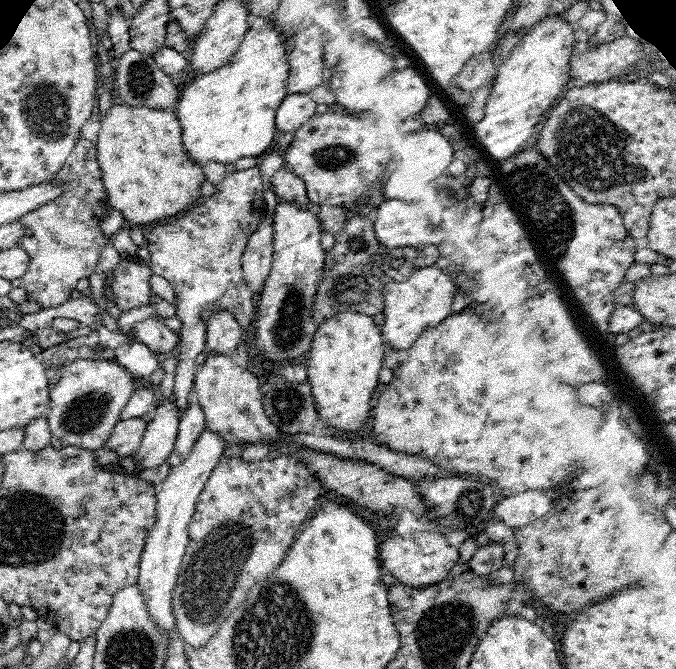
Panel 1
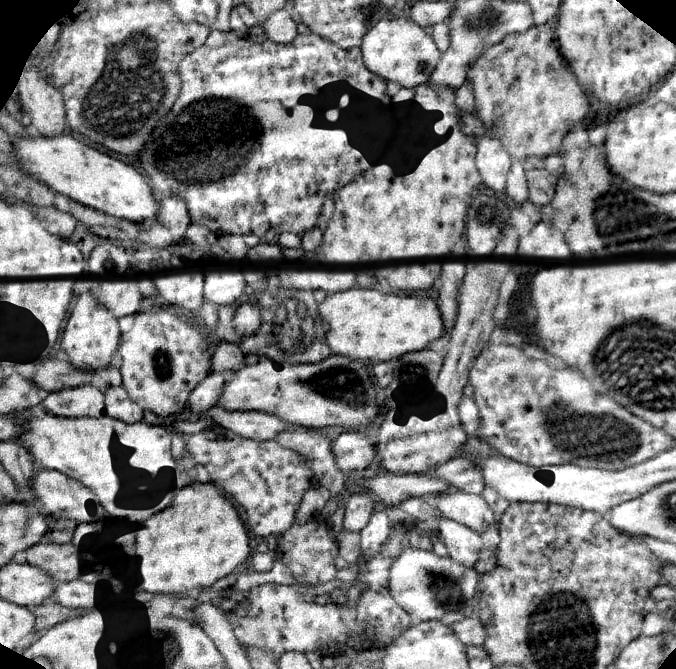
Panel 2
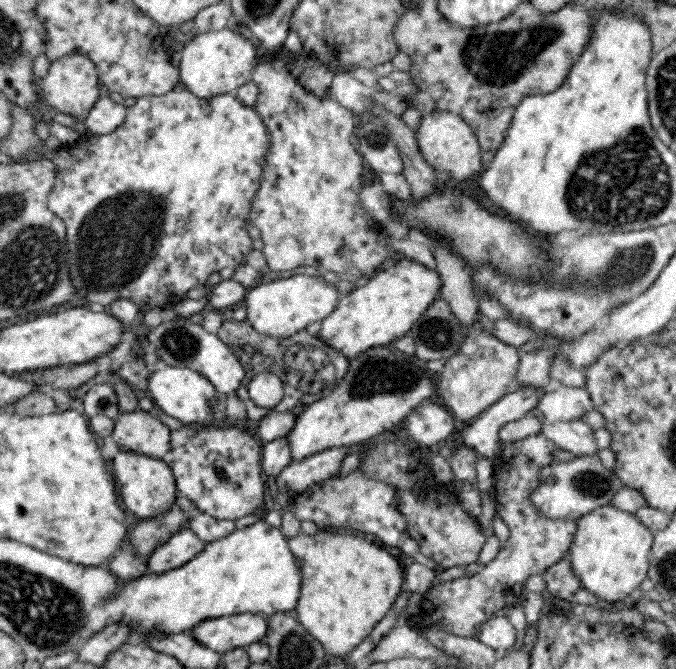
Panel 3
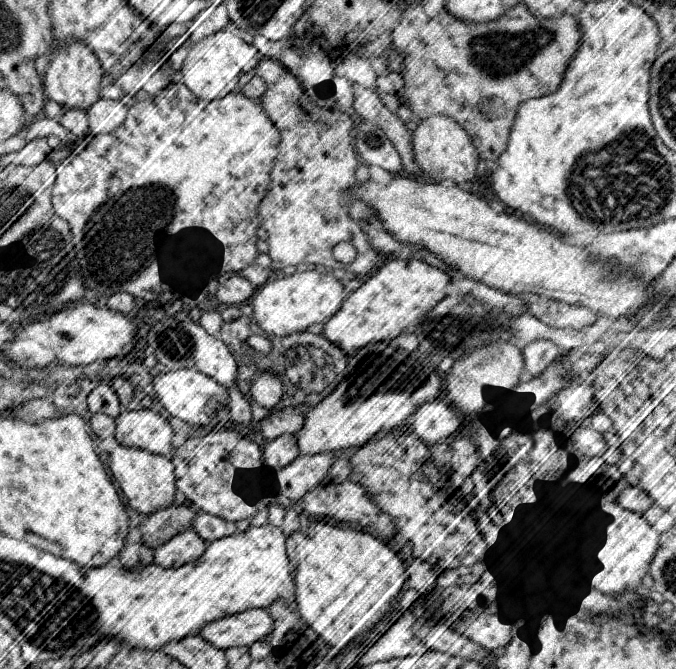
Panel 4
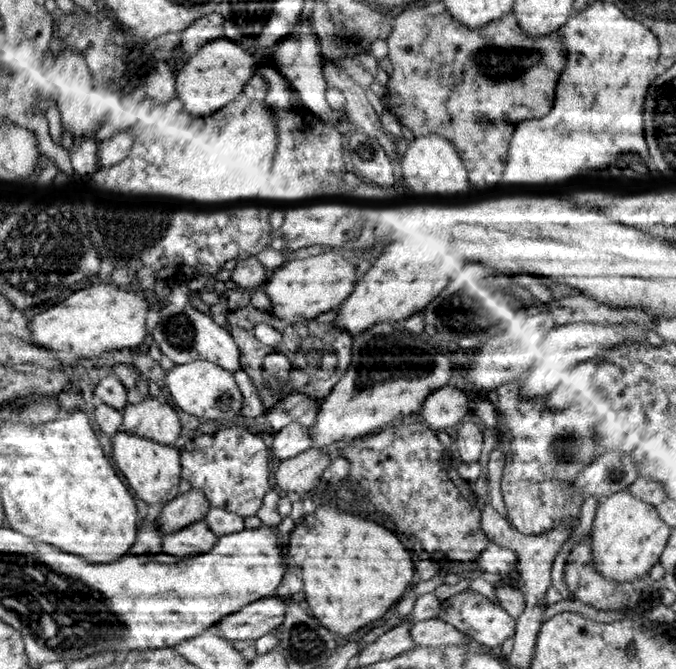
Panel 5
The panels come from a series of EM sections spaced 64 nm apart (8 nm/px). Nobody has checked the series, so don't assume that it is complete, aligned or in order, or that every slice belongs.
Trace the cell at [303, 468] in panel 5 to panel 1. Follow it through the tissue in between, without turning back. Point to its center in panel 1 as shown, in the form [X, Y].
[256, 259]

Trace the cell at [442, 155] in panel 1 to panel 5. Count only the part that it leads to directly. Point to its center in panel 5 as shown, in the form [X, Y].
[203, 388]

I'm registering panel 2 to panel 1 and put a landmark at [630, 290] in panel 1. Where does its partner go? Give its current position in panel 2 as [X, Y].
[255, 30]

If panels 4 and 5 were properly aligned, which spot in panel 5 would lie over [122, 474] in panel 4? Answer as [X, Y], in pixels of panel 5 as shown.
[128, 468]

